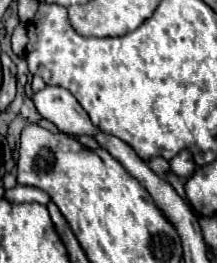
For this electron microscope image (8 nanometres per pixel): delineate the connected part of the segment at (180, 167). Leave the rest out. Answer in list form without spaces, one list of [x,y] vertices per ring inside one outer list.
[[[182,150],[176,158],[170,160],[170,168],[176,176],[190,176],[190,174],[194,174],[196,164],[192,162],[192,156],[186,150]]]

